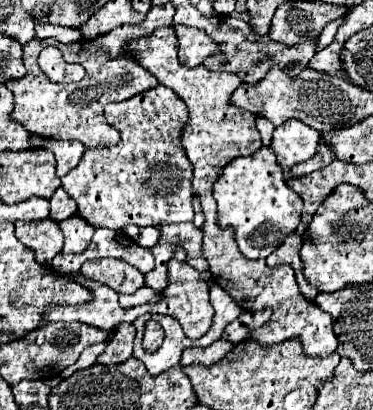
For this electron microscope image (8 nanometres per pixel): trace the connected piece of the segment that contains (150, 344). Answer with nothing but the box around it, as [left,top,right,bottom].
[143,320,163,352]

